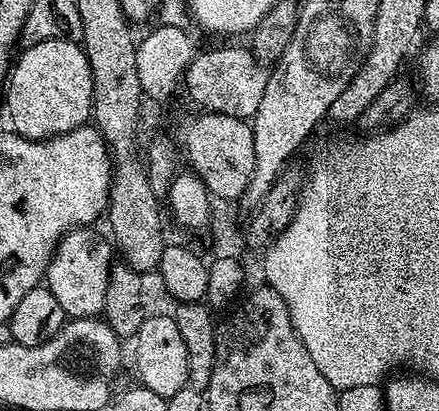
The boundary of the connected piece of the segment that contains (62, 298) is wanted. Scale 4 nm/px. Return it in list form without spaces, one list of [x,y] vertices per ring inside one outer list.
[[[88,226],[68,232],[55,249],[54,256],[50,258],[44,276],[45,286],[50,288],[52,297],[60,301],[60,309],[64,309],[64,313],[70,319],[92,319],[101,316],[104,309],[110,268],[116,255],[112,250],[111,240],[107,236],[106,240],[104,236],[97,235],[94,230],[93,226]]]

